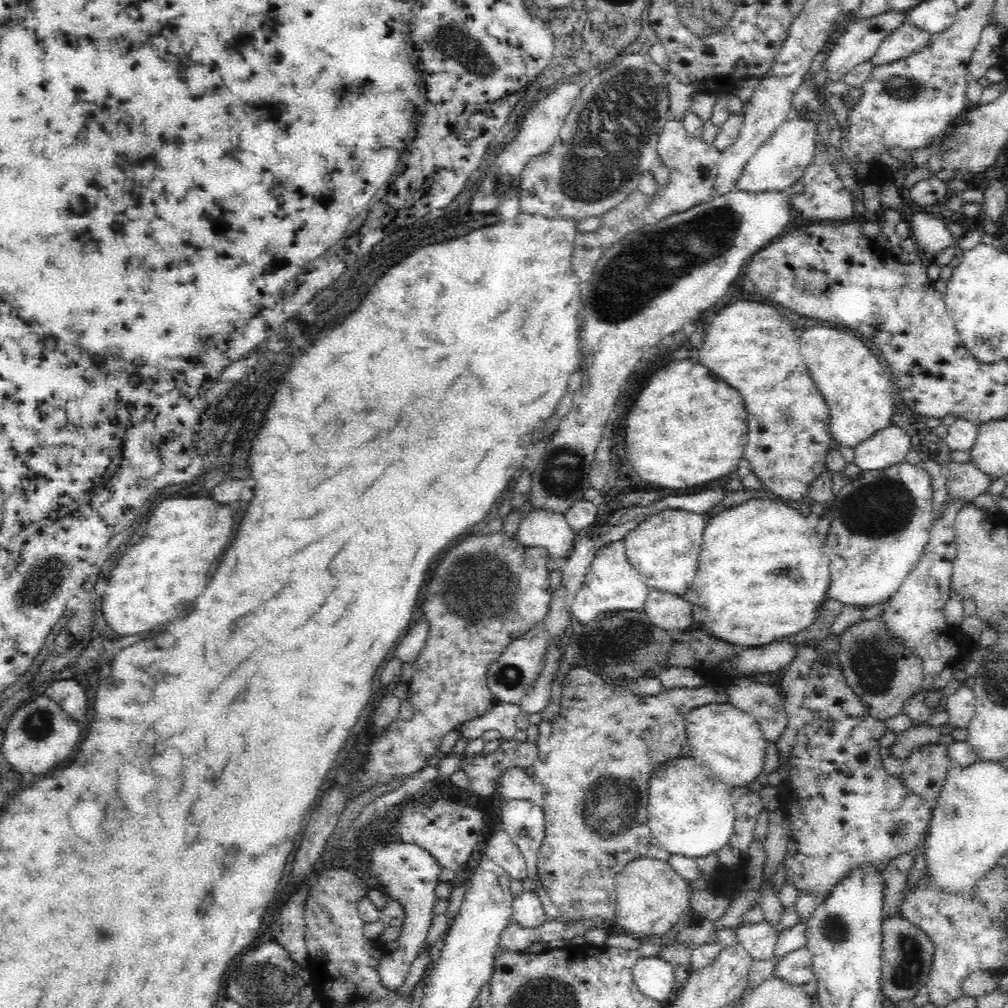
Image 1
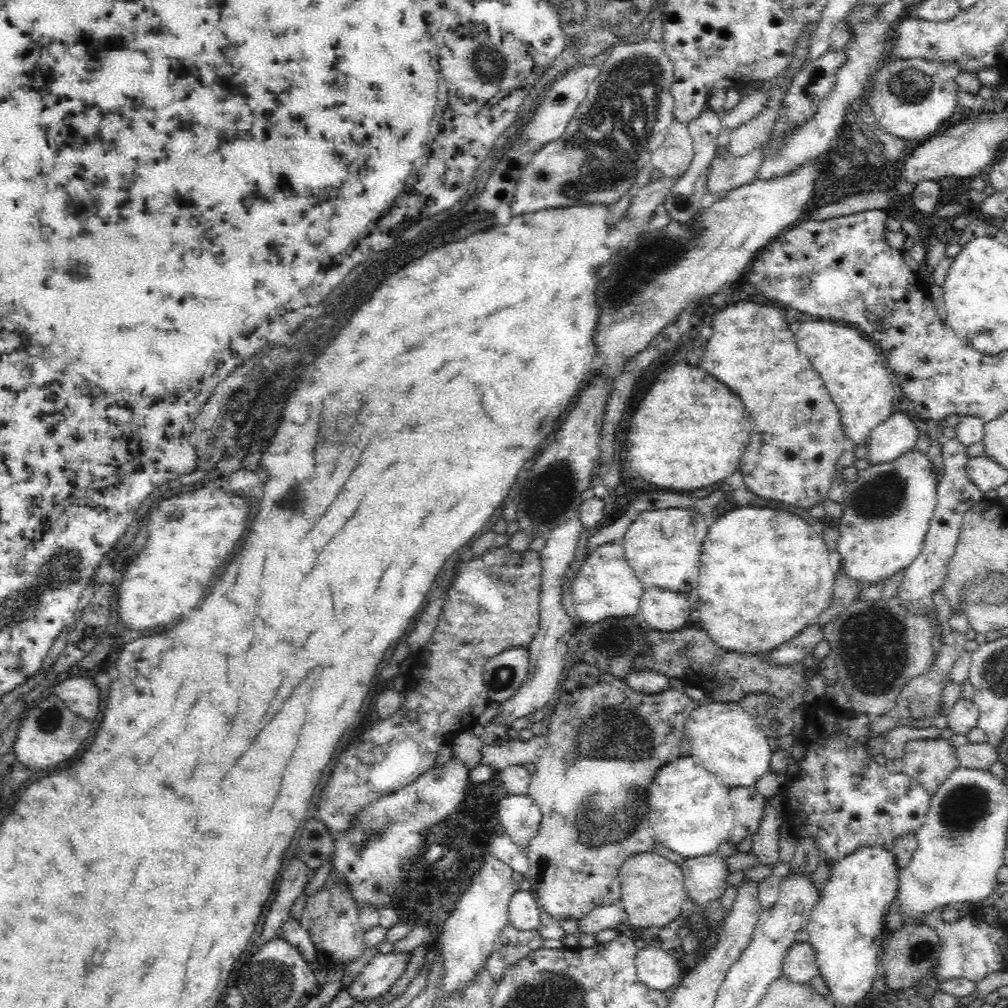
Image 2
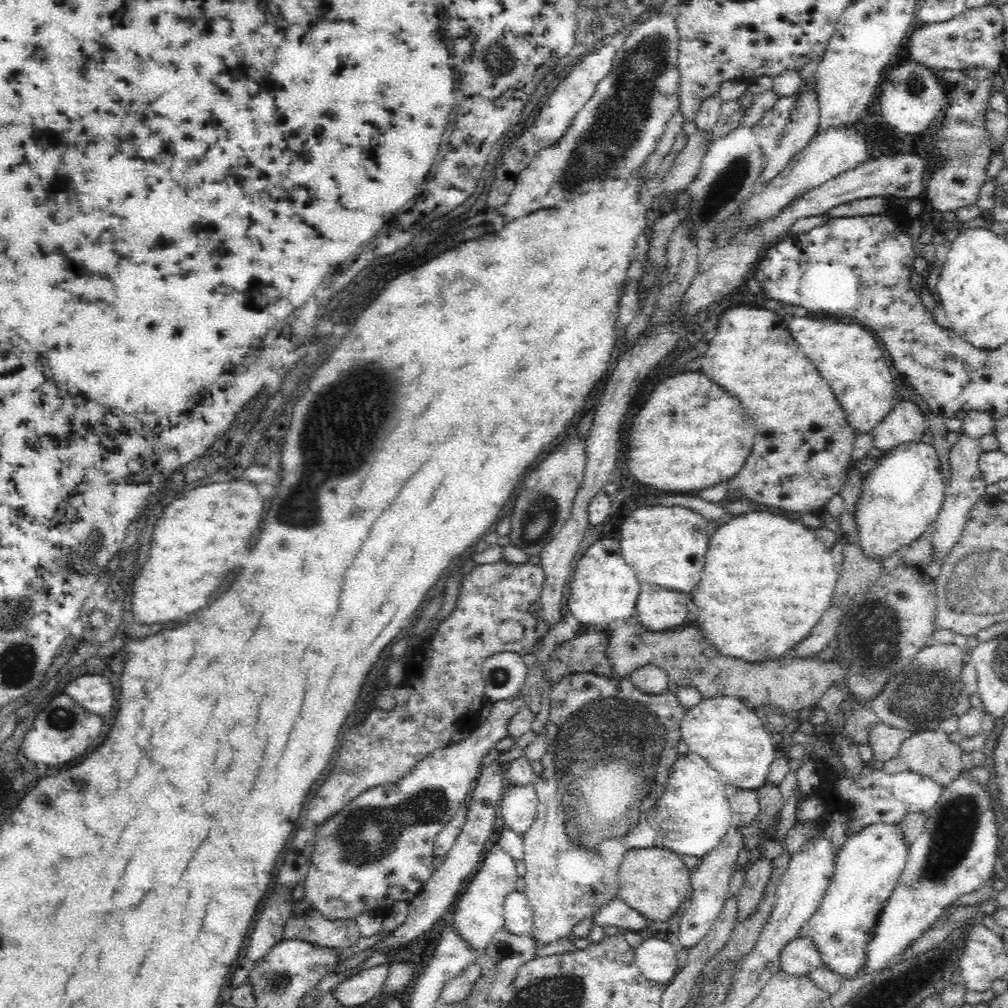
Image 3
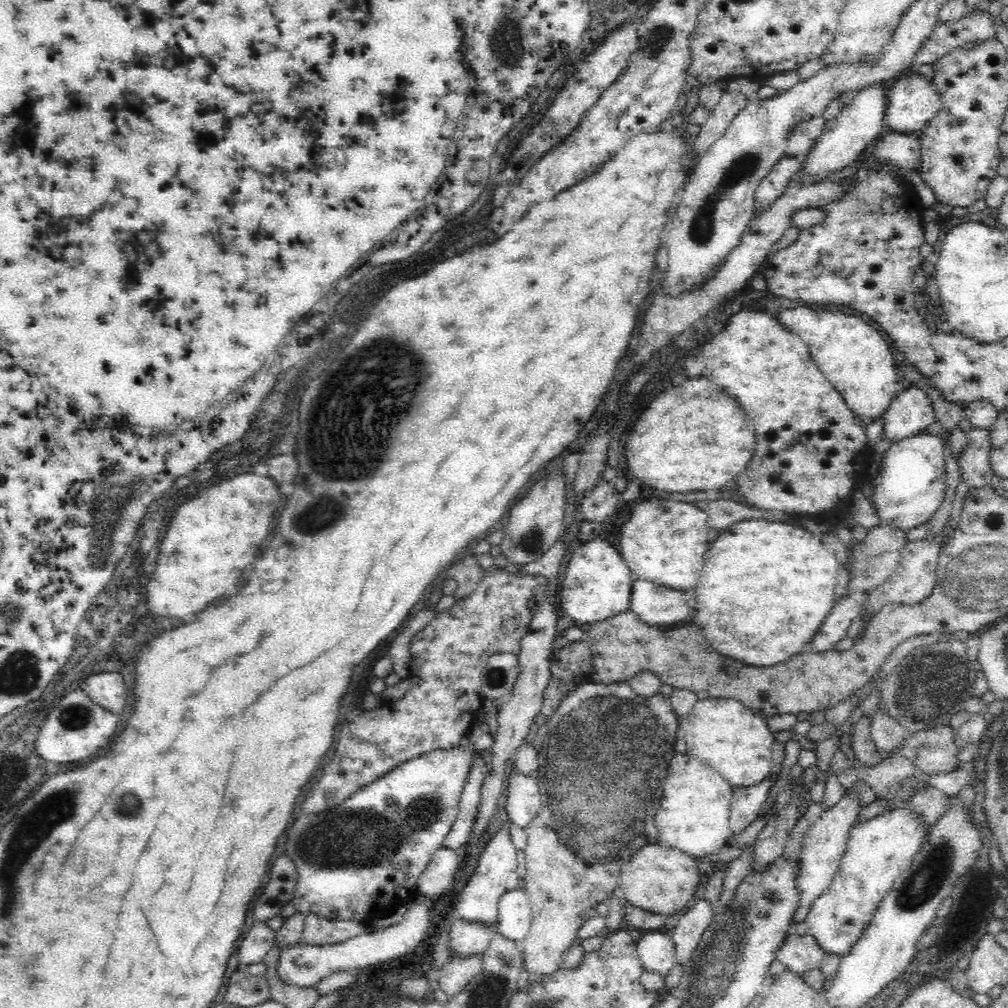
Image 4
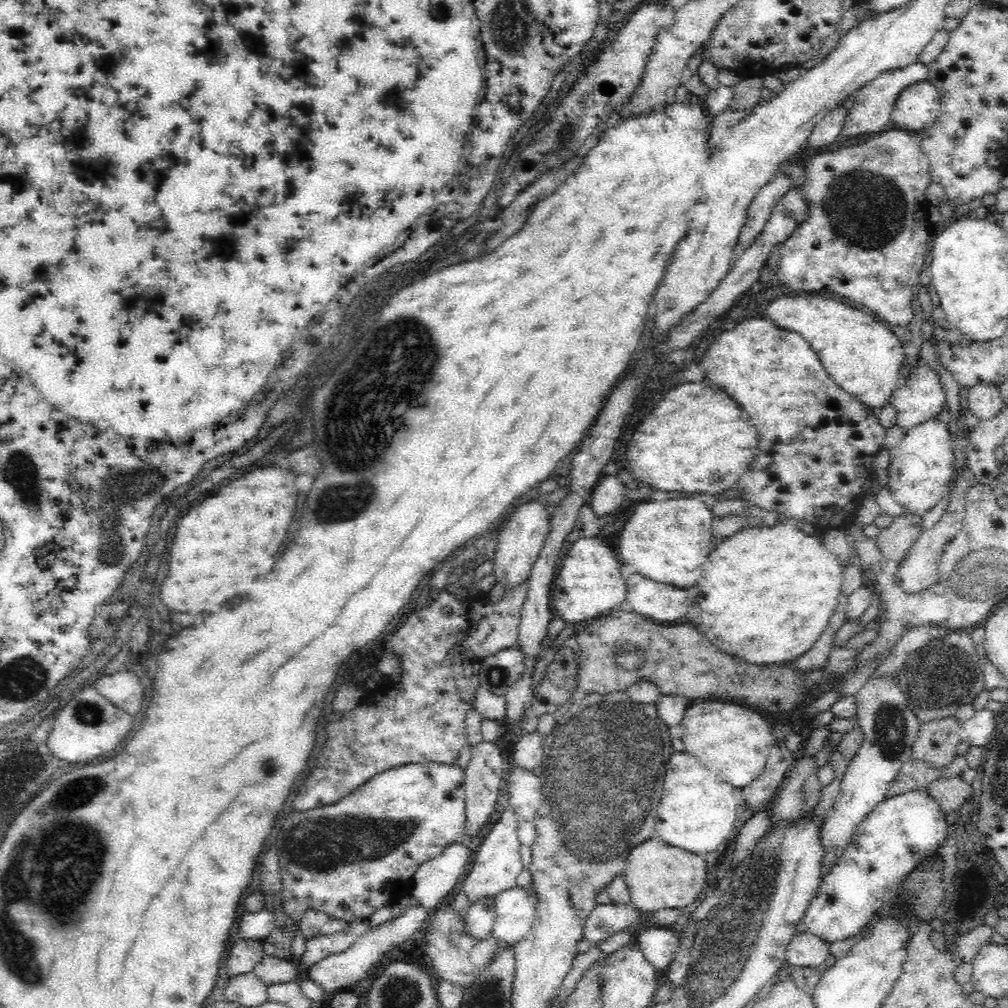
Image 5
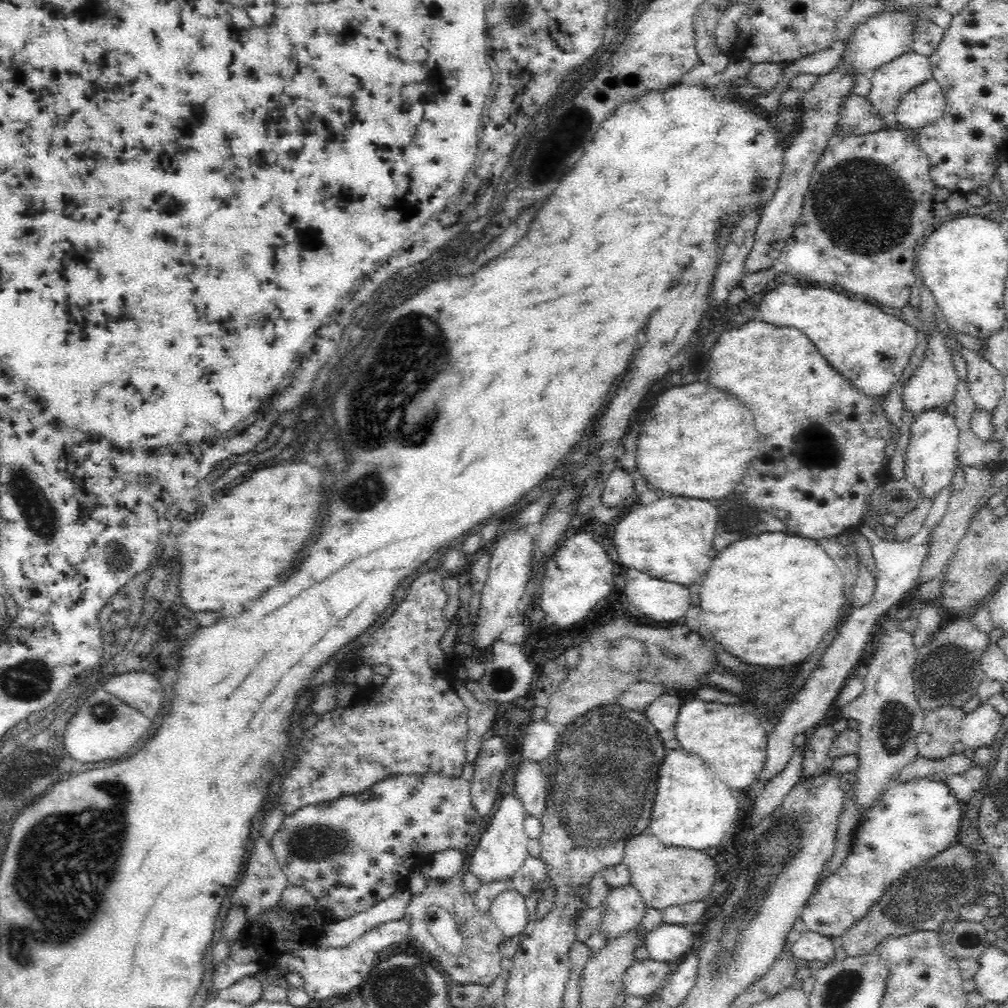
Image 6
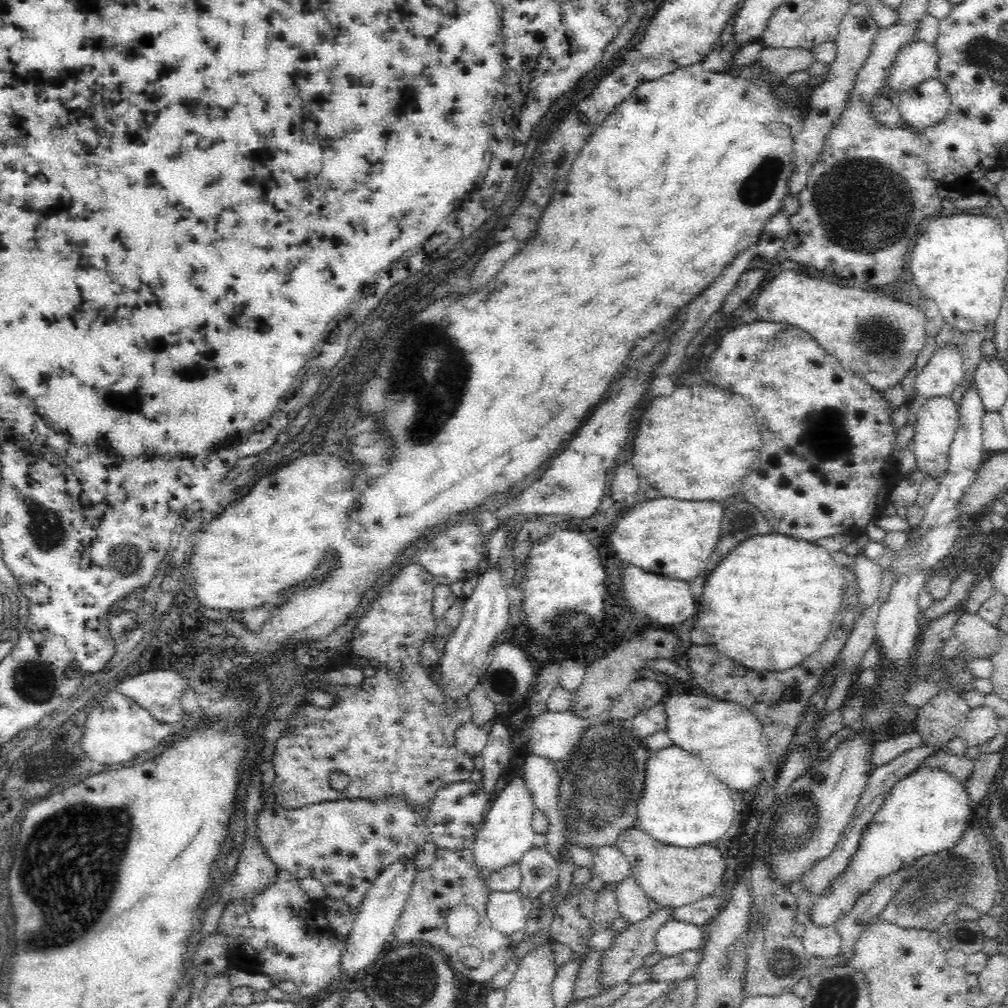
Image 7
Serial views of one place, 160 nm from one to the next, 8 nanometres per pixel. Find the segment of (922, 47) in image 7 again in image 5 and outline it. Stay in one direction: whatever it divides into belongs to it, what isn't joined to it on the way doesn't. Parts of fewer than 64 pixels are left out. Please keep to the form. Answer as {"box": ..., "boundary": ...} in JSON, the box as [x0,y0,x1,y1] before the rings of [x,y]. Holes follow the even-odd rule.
{"box":[839,60,928,143],"boundary":[[[919,60],[902,68],[893,68],[879,74],[872,82],[866,83],[855,93],[854,108],[849,112],[849,120],[839,143],[854,141],[869,134],[887,130],[891,126],[891,113],[898,100],[898,94],[915,82],[928,80],[927,65]]]}

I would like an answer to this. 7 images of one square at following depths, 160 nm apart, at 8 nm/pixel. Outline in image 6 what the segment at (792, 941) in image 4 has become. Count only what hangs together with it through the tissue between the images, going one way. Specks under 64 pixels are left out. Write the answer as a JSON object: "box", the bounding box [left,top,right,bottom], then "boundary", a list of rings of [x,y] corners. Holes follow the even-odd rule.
{"box":[790,929,836,961],"boundary":[[[806,929],[800,938],[791,944],[790,951],[797,960],[835,961],[836,947],[833,938]]]}

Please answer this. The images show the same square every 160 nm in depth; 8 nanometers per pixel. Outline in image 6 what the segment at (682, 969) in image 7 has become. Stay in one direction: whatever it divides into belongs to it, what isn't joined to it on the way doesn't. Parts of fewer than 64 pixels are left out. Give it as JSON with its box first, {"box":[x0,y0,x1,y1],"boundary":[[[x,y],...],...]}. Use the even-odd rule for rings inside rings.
{"box":[622,958,675,998],"boundary":[[[652,958],[636,960],[622,978],[622,989],[625,996],[652,998],[667,982],[673,972],[675,963],[656,961]]]}

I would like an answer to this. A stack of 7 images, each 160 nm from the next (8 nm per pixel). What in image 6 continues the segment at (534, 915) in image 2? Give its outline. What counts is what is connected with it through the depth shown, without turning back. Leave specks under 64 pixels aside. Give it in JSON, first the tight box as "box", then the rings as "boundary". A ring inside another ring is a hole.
{"box":[489,888,532,938],"boundary":[[[512,888],[497,894],[492,900],[489,914],[506,938],[519,937],[532,920],[525,902],[524,897]]]}

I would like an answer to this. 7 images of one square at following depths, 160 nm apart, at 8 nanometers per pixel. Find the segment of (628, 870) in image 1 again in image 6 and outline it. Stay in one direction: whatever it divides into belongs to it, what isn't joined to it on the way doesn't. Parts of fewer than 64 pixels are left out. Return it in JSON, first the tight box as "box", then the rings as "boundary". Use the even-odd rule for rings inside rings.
{"box":[623,832,716,910],"boundary":[[[647,832],[626,839],[623,861],[628,867],[630,883],[640,891],[646,908],[664,910],[668,907],[702,900],[710,894],[716,879],[716,862],[704,851],[662,846]]]}

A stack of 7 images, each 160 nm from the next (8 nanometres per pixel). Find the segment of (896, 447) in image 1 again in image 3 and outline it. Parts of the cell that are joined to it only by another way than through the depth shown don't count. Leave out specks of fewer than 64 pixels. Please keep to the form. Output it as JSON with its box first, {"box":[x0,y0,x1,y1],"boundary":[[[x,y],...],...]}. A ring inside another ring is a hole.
{"box":[870,399,926,452],"boundary":[[[899,399],[882,423],[870,433],[874,437],[874,446],[886,452],[899,444],[922,440],[926,424],[926,417],[917,404]]]}

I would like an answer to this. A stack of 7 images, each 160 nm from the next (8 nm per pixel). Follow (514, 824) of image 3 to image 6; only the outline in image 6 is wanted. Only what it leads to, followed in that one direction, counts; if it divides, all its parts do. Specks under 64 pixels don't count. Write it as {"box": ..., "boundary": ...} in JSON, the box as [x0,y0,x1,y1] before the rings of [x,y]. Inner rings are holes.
{"box":[515,760,548,819],"boundary":[[[522,760],[515,774],[515,791],[522,799],[526,814],[537,819],[542,818],[542,814],[546,812],[546,798],[548,798],[546,786],[548,776],[544,774],[538,761]]]}

